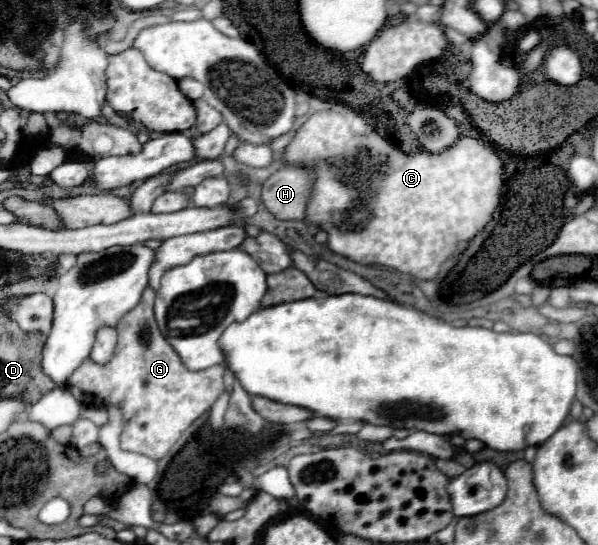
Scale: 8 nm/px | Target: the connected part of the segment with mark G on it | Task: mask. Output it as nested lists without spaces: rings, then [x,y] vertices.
[[[146,287],[140,303],[118,323],[118,345],[112,361],[108,365],[98,365],[92,359],[86,359],[70,375],[68,389],[80,403],[122,407],[122,449],[142,453],[158,461],[170,451],[182,433],[224,393],[222,377],[226,365],[214,365],[202,371],[186,369],[178,353],[174,353],[174,349],[158,331],[152,311],[154,297],[156,291]]]

